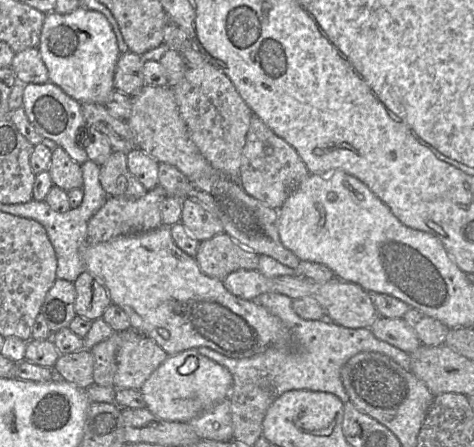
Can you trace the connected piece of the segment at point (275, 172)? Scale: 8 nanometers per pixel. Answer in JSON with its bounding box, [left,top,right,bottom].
[239,114,311,210]

